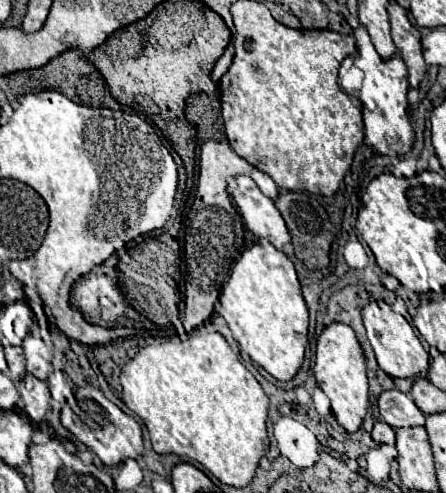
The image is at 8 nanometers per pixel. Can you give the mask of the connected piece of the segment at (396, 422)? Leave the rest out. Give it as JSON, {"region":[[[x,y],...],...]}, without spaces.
{"region":[[[397,388],[387,390],[379,396],[379,410],[383,422],[393,428],[411,428],[425,424],[425,414],[417,408],[413,398],[399,392]]]}

